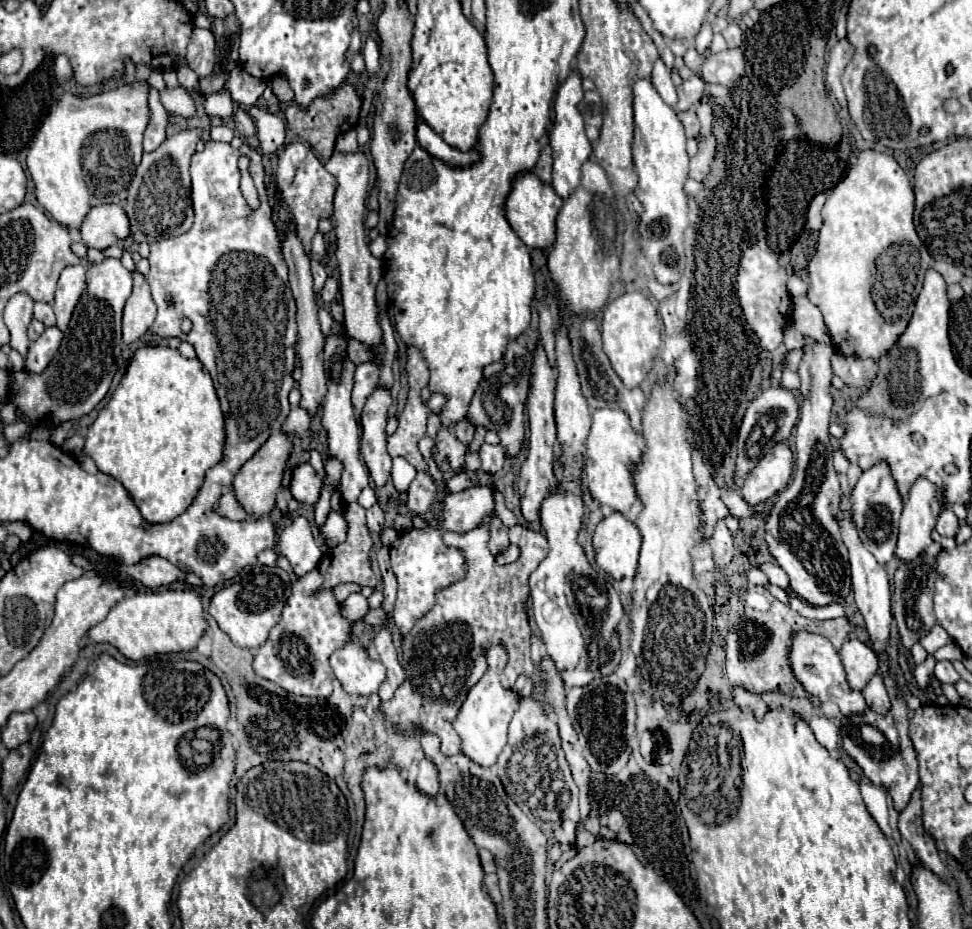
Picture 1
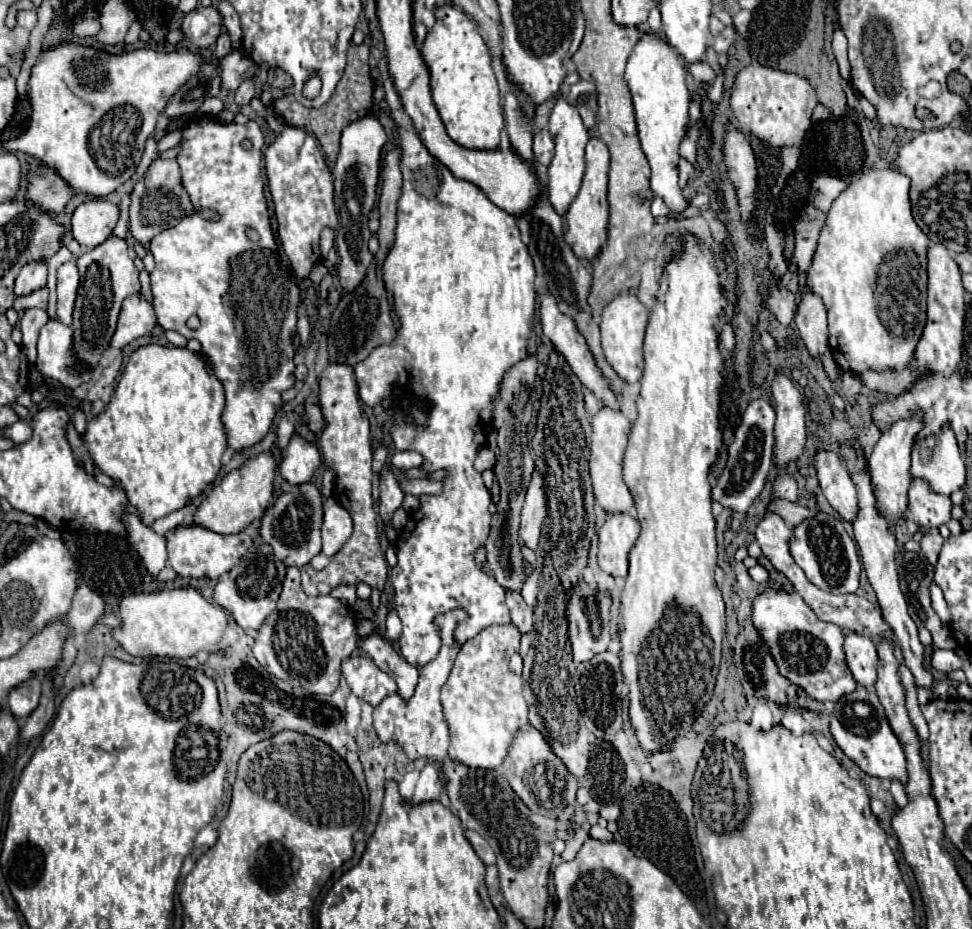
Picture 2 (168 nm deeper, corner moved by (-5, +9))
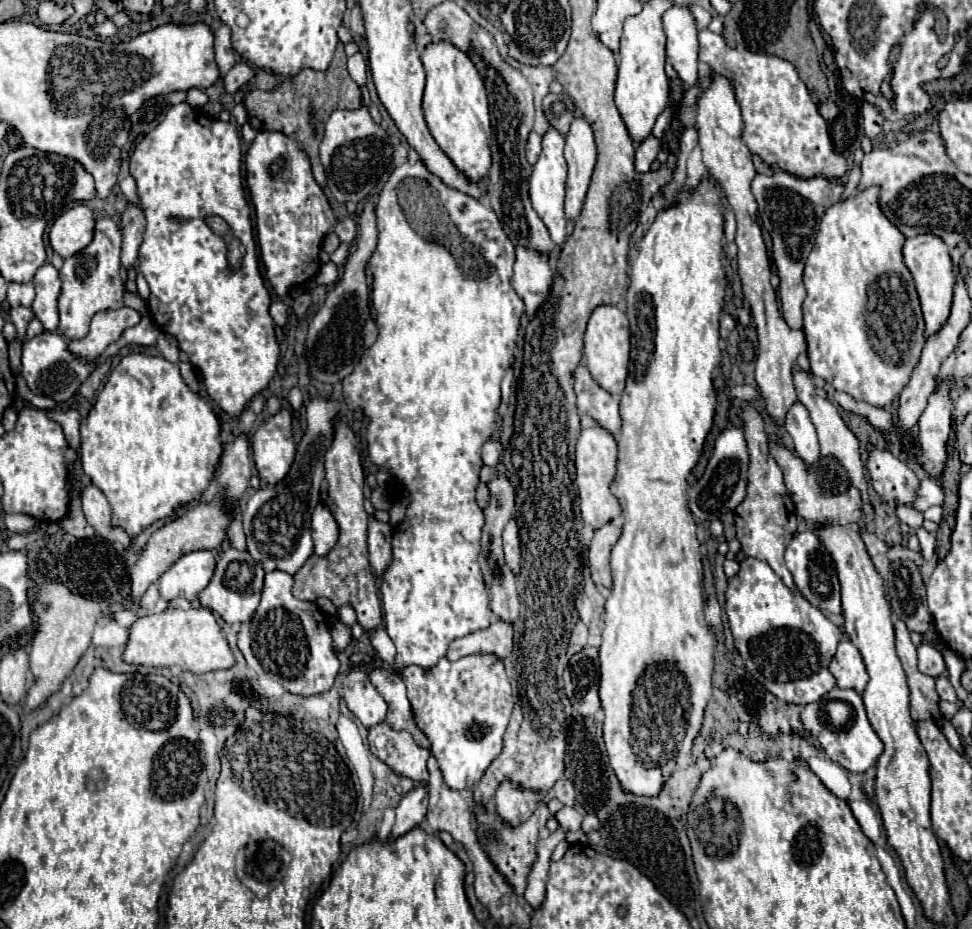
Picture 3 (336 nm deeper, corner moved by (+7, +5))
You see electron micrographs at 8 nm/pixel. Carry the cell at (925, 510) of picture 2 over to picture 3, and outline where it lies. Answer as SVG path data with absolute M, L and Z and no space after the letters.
M868 445L868 473L876 493L892 507L912 505L918 491L918 477L890 451Z

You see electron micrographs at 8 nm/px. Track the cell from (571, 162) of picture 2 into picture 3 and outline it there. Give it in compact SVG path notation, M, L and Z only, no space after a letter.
M550 127L548 133L542 139L542 153L536 161L536 165L532 167L532 175L530 175L530 199L532 205L536 209L536 213L540 215L540 219L544 221L544 225L550 231L550 237L556 245L562 245L568 237L568 221L564 215L564 187L566 187L566 161L564 161L564 137Z

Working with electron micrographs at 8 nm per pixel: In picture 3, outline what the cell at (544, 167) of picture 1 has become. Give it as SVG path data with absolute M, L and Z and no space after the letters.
M532 131L532 133L530 133L530 137L528 137L528 143L526 143L526 159L528 159L528 163L530 163L530 165L534 165L534 163L536 163L538 155L540 155L540 151L542 151L540 141L542 141L542 137L540 137L536 131Z

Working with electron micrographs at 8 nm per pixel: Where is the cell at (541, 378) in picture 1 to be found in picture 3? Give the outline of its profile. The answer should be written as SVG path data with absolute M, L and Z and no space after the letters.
M512 519L512 521L504 527L502 541L504 541L506 565L512 569L512 573L518 573L518 571L520 571L520 539L518 539L516 519Z

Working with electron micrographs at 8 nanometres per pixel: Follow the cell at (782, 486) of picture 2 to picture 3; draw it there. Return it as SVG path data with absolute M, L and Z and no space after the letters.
M744 403L740 407L740 419L742 419L742 429L750 453L750 465L748 465L748 487L746 487L746 497L738 509L734 509L734 523L736 523L736 539L742 545L742 551L750 557L764 559L776 575L782 577L782 581L790 587L796 589L790 571L786 569L784 563L784 551L786 545L792 541L796 533L796 511L794 503L786 491L784 477L776 461L768 453L768 443L766 443L766 431L764 431L764 421L762 415L754 409L752 403Z

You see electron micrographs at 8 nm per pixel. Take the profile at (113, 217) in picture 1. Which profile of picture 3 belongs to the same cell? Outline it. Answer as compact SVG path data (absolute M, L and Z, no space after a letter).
M82 203L62 213L48 233L52 249L64 259L82 251L92 241L92 237L94 237L94 213Z

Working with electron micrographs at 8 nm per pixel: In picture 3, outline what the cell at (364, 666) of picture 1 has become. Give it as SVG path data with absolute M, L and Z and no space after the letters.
M352 669L342 681L344 701L356 719L366 727L374 727L386 717L386 701L370 683L370 677L362 669Z

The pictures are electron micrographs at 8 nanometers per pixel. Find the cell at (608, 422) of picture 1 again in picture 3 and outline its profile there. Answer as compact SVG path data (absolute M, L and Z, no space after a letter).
M600 425L584 429L576 443L576 485L580 497L580 517L594 529L600 529L614 517L620 517L622 509L618 499L610 493L610 483L616 475L616 441Z

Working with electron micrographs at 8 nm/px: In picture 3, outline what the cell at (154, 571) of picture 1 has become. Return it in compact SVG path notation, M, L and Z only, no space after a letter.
M86 485L82 487L82 511L86 521L96 529L98 535L108 539L110 543L118 541L124 547L132 545L132 539L120 529L110 527L110 505L104 497L104 493L96 485Z

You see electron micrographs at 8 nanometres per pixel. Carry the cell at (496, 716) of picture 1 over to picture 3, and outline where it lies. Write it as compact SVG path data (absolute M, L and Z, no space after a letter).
M468 655L450 663L444 657L432 669L422 669L418 665L406 667L402 673L402 679L408 689L408 699L412 703L416 725L428 735L432 743L432 753L438 759L446 785L454 791L472 789L482 779L488 765L502 751L502 737L514 707L512 687L506 677L502 659L498 659L496 655Z

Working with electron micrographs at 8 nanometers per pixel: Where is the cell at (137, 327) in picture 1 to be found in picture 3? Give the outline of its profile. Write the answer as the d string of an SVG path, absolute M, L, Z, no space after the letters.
M122 307L122 309L110 309L96 313L90 323L90 331L82 339L70 339L68 349L78 357L80 361L96 361L110 343L114 343L124 329L134 327L140 323L142 313L132 309L132 307Z

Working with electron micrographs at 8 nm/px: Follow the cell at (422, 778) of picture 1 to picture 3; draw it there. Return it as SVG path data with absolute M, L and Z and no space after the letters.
M422 785L412 789L408 795L404 795L396 807L396 821L394 821L390 837L398 839L410 829L418 827L424 821L426 805L428 805L428 793L426 793L426 787Z

